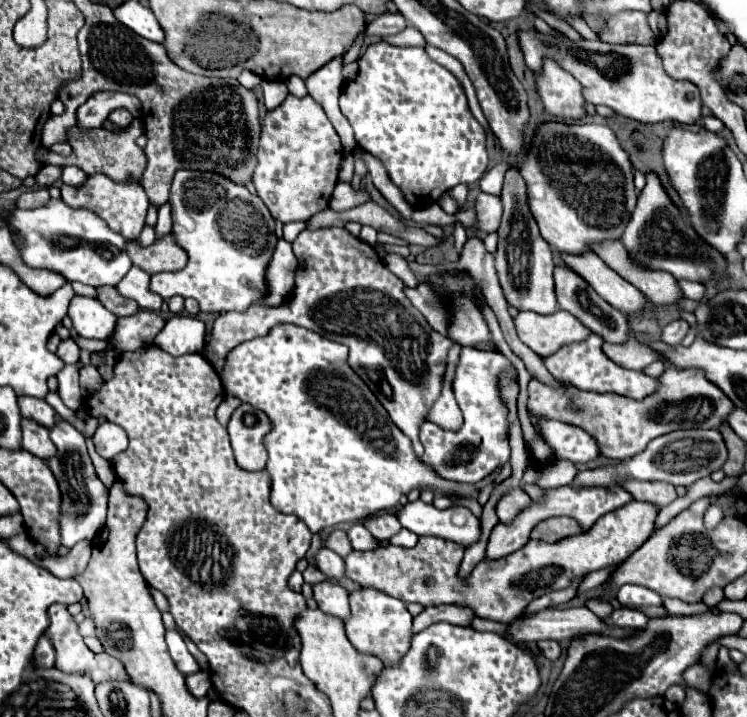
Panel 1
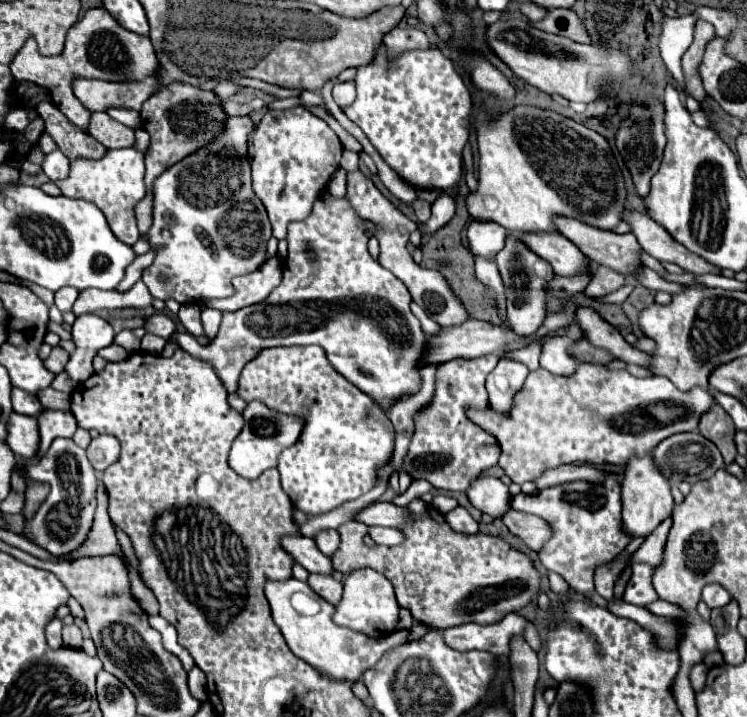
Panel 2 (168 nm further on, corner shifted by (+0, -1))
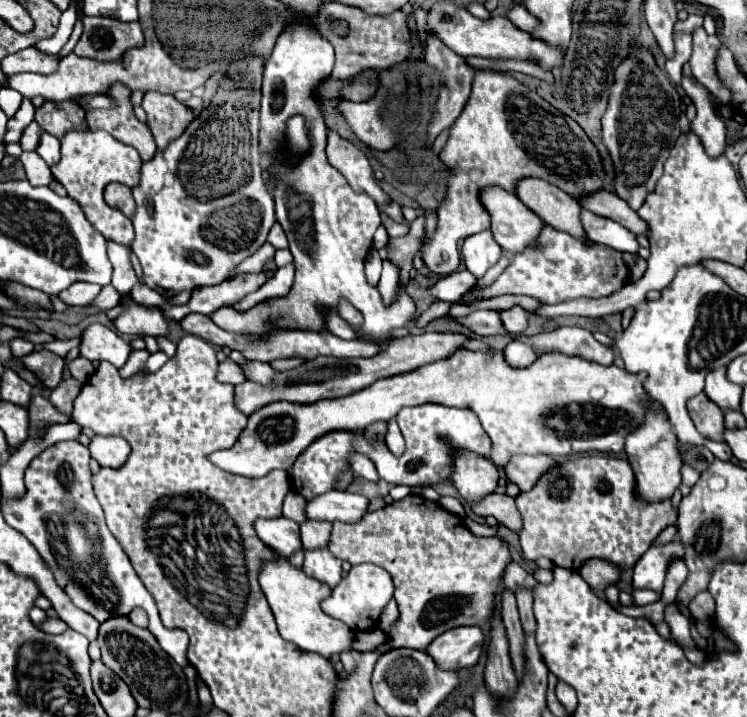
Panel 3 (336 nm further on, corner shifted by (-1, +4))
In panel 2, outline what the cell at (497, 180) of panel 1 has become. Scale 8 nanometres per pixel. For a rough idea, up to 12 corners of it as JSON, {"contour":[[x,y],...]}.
{"contour":[[532,105],[478,113],[472,219],[606,231],[628,207],[604,135]]}

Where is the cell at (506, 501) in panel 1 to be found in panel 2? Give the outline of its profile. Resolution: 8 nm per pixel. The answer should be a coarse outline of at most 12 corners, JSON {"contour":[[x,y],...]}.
{"contour":[[480,475],[466,491],[470,503],[502,519],[512,493],[496,477]]}

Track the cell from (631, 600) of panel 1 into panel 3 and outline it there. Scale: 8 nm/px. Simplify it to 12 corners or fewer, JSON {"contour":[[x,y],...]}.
{"contour":[[679,538],[649,548],[635,566],[633,588],[663,588],[667,568],[683,560]]}

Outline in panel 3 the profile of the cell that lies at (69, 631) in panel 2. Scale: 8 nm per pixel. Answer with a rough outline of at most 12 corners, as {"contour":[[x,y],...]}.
{"contour":[[59,618],[37,626],[47,634],[63,634],[69,626]]}

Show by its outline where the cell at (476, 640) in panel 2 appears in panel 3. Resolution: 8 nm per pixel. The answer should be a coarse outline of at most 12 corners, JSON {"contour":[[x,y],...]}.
{"contour":[[477,626],[439,634],[425,650],[441,670],[471,668],[483,650]]}

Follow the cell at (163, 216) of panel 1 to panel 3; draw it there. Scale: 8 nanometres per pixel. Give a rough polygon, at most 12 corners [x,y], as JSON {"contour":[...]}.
{"contour":[[105,286],[91,306],[109,310],[119,304],[113,286]]}

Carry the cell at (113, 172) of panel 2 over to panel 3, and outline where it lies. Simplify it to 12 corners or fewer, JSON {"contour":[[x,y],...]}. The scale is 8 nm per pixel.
{"contour":[[65,132],[51,166],[95,230],[129,246],[133,224],[105,204],[109,182],[137,186],[137,150]]}

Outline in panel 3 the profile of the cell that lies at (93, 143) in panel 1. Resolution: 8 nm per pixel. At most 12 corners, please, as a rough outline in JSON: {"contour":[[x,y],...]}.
{"contour":[[75,100],[45,102],[35,122],[57,138],[87,130]]}

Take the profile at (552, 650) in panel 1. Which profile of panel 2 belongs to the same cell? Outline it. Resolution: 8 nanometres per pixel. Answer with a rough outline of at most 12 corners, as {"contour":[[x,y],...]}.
{"contour":[[532,623],[526,627],[524,639],[534,651],[542,649],[542,639]]}

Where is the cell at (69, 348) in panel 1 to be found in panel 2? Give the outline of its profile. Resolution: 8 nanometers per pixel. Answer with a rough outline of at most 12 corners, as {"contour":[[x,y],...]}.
{"contour":[[58,345],[44,361],[50,371],[62,373],[70,359]]}

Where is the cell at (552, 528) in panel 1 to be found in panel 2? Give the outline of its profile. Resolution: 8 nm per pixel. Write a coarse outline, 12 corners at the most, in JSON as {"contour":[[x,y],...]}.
{"contour":[[510,509],[502,521],[534,551],[552,537],[536,515]]}

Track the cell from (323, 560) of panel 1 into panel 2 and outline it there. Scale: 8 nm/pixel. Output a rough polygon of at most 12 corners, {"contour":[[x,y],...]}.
{"contour":[[310,537],[282,547],[310,573],[332,573],[332,559]]}

